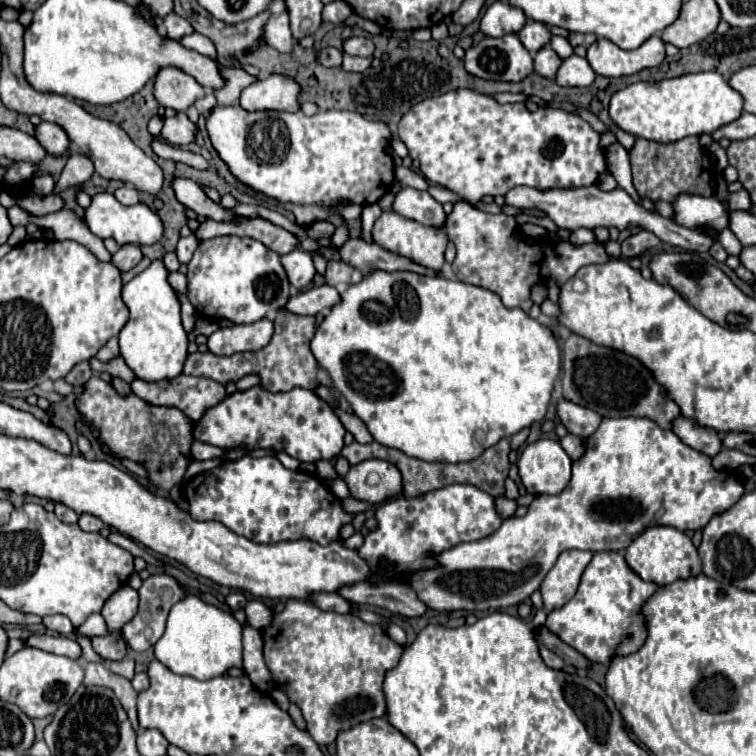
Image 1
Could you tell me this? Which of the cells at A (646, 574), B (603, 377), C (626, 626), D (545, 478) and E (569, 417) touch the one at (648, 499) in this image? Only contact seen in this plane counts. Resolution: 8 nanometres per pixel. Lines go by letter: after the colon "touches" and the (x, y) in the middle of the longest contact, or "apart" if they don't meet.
A: touches (651, 526)
B: touches (639, 417)
C: touches (608, 551)
D: touches (565, 486)
E: touches (594, 431)

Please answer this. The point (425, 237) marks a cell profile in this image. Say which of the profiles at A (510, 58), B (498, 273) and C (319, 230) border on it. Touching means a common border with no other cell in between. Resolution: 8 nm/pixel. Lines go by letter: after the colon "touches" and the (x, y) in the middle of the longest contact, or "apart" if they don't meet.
A: apart
B: touches (447, 234)
C: apart

